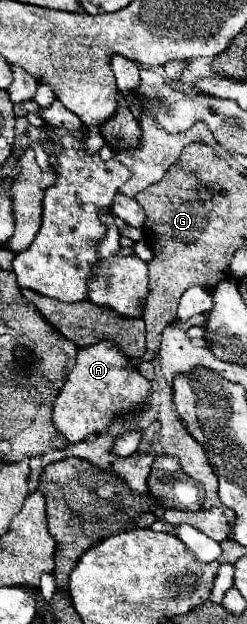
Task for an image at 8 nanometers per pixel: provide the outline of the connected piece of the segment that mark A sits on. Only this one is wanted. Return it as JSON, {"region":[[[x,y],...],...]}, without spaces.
{"region":[[[96,342],[80,348],[76,366],[70,372],[60,396],[54,402],[54,424],[68,438],[68,442],[86,440],[110,426],[112,418],[120,412],[138,410],[146,404],[150,382],[138,372],[132,358],[128,358],[114,342]]]}

